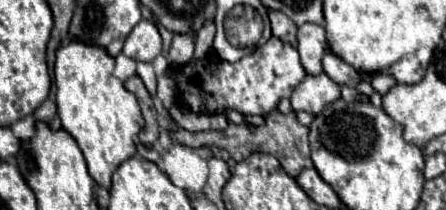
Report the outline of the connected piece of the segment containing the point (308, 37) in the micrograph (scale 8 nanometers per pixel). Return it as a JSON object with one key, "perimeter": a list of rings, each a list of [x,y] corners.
{"perimeter":[[[304,24],[298,28],[298,54],[308,74],[322,74],[324,50],[326,50],[326,36],[322,26]]]}

